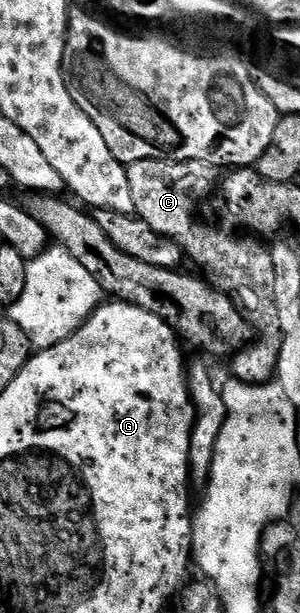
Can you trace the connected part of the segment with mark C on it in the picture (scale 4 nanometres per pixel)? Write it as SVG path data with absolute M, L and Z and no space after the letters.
M166 158L163 160L140 160L126 167L127 186L131 190L131 202L136 217L152 230L175 241L187 257L188 263L193 263L198 273L208 280L214 288L232 296L246 317L261 316L268 313L273 306L273 287L275 286L275 270L271 266L271 251L260 244L260 239L249 234L234 234L232 231L220 232L209 224L193 217L197 200L205 196L209 191L216 189L219 184L218 169L207 162L198 160L175 160Z

